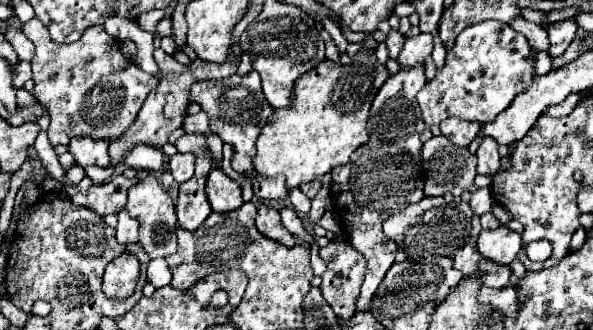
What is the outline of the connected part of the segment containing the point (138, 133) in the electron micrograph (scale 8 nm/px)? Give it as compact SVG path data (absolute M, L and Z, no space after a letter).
M162 48L154 50L154 58L160 70L160 82L158 86L148 94L146 102L142 104L142 110L138 112L138 118L128 126L126 134L122 134L120 138L116 138L110 144L110 158L112 158L112 166L120 164L120 160L124 158L128 148L134 148L138 142L140 144L150 144L150 146L164 146L168 142L168 136L182 126L186 114L188 114L188 106L190 106L190 88L194 82L202 82L202 80L222 80L226 76L236 74L238 68L238 58L236 56L228 56L228 60L224 64L212 64L212 62L204 62L204 60L196 60L190 66L182 66L180 62L176 62L174 56L166 54Z

